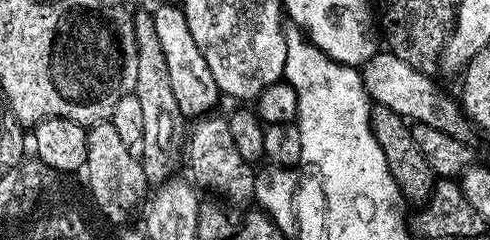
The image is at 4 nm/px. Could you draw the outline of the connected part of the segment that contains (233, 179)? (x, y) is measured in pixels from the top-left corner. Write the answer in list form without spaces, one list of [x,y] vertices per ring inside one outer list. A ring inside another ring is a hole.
[[[204,116],[195,123],[196,126],[191,127],[190,133],[186,138],[186,166],[196,173],[195,181],[201,187],[205,186],[208,190],[213,190],[221,199],[229,198],[237,208],[243,207],[243,202],[252,202],[256,197],[256,175],[257,171],[254,169],[253,163],[242,160],[242,155],[238,153],[238,147],[234,145],[234,136],[230,136],[230,124],[227,117],[212,118],[216,116]]]

